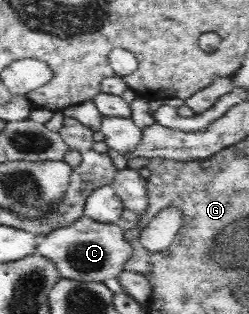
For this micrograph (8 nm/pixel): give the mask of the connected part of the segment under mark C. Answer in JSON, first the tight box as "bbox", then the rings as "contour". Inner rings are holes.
{"bbox":[37,215,133,282],"contour":[[[82,215],[68,227],[60,227],[51,234],[39,237],[37,251],[52,260],[63,277],[68,276],[80,282],[105,282],[119,276],[133,255],[125,232],[117,224],[100,224]]]}

